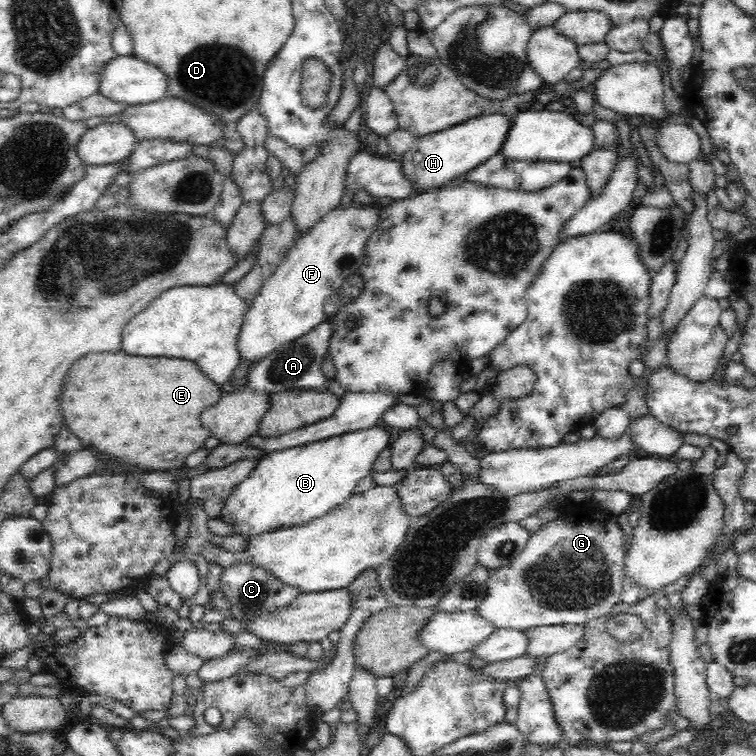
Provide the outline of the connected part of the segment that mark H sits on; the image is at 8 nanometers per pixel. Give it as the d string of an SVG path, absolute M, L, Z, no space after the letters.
M487 113L486 116L472 117L468 122L464 121L463 124L444 131L418 137L414 144L401 154L402 172L413 184L413 188L429 191L442 187L500 153L512 123L513 118L505 113Z

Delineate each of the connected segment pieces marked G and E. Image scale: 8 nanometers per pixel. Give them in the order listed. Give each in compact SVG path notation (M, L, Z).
M570 491L564 501L560 504L559 517L551 520L549 523L542 525L538 530L531 532L529 539L526 541L525 549L515 559L511 560L502 569L489 570L489 577L487 580L486 596L480 602L480 606L474 611L476 614L485 617L489 620L496 629L514 628L518 630L526 630L537 626L548 625L570 625L578 624L585 625L589 620L604 616L610 613L616 604L621 602L622 596L622 582L624 582L624 559L626 551L623 549L625 544L625 537L622 530L618 526L616 519L618 515L613 515L611 512L601 512L597 510L592 503L592 492L573 492Z
M119 351L116 353L91 353L81 360L78 360L72 368L70 368L70 376L66 376L66 388L62 390L62 410L63 424L65 424L84 444L96 448L96 452L100 454L110 454L118 463L132 464L138 468L148 468L148 471L173 471L176 472L185 464L188 454L196 452L196 450L204 446L204 441L211 436L208 428L200 426L198 416L211 408L218 400L222 398L221 386L216 386L202 370L196 366L196 363L188 360L150 360L150 358L142 358L142 356L128 356L126 352Z

